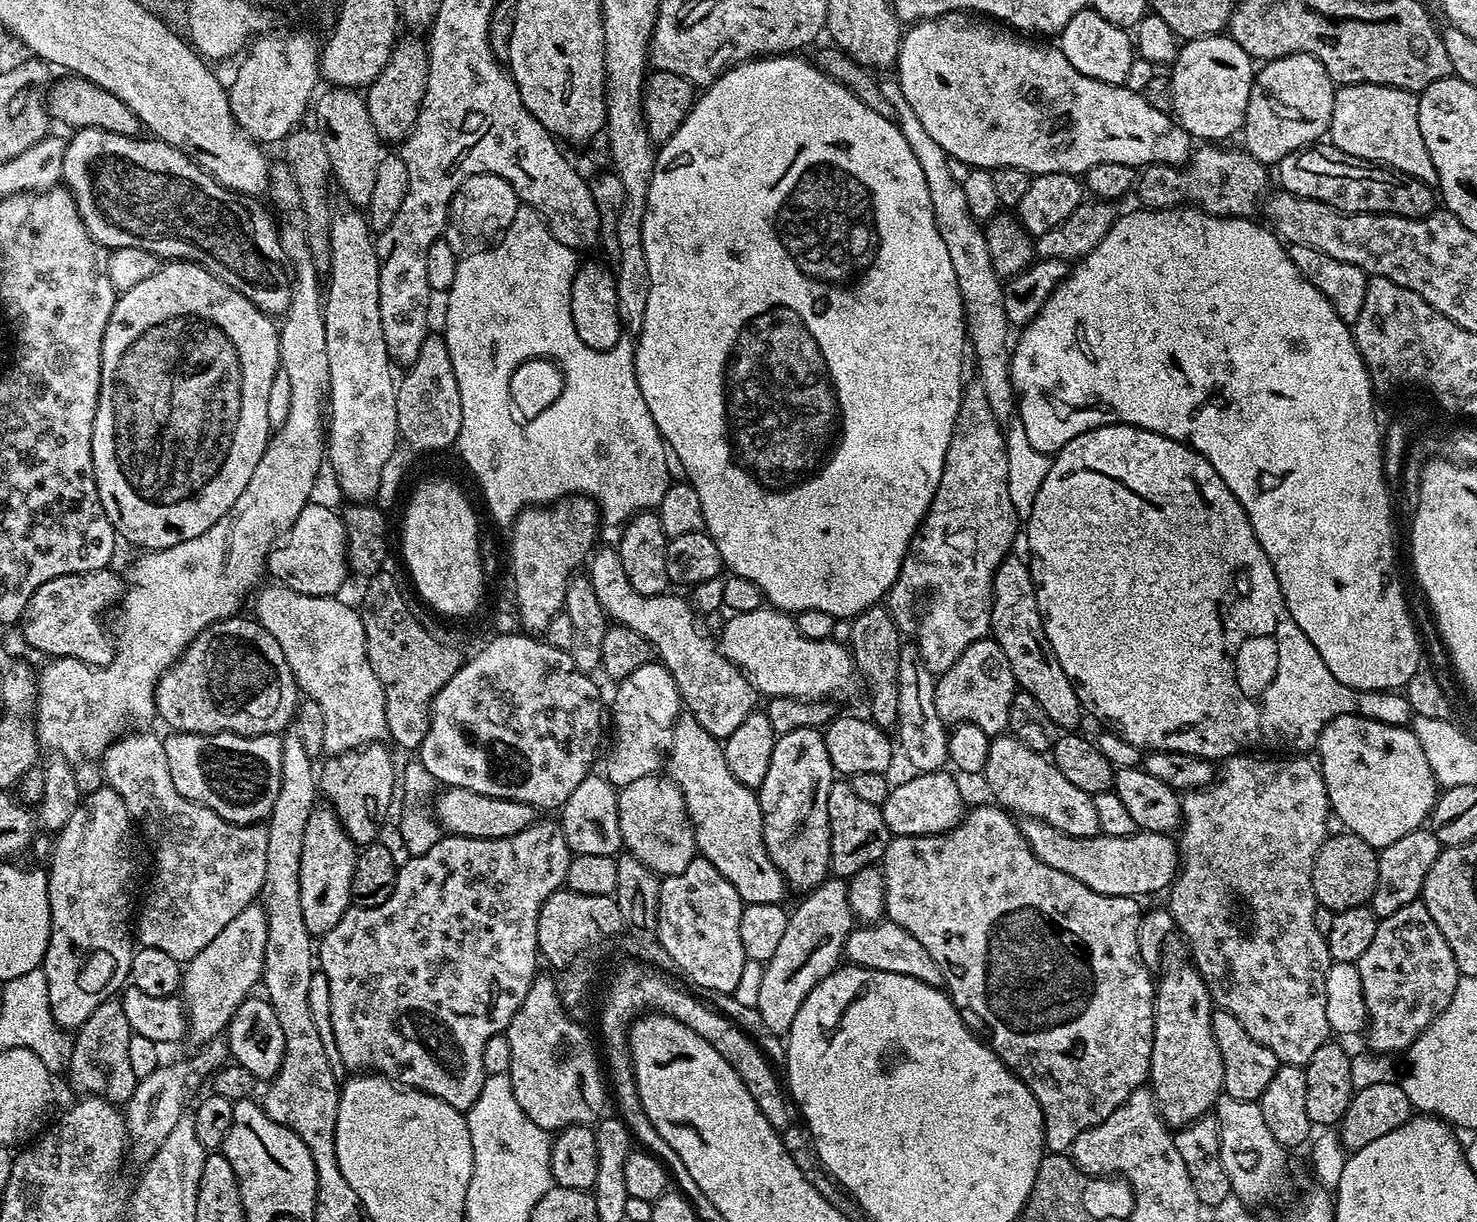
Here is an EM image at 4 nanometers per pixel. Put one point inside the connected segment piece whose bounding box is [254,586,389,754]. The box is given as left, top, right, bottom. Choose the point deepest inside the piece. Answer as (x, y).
(324, 641)

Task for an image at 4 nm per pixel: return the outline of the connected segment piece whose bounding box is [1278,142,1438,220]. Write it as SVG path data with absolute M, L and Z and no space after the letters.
M1328 142L1286 154L1286 158L1280 160L1278 171L1279 187L1283 191L1328 204L1340 212L1374 212L1422 220L1438 208L1438 196L1433 185L1424 184L1405 172L1397 172L1395 168L1357 162Z

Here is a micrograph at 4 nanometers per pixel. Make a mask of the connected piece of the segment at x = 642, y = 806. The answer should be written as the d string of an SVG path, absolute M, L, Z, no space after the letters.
M655 774L635 779L619 789L616 801L623 847L650 871L661 878L682 874L682 870L697 859L696 839L682 790L667 775Z

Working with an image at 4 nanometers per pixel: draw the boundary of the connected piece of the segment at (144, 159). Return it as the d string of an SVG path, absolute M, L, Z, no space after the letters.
M81 128L75 133L76 136L70 139L64 146L64 157L62 158L62 170L60 171L63 183L69 192L72 193L78 214L82 218L82 222L86 226L86 230L90 234L90 238L98 241L103 248L125 248L126 246L138 246L142 250L150 250L155 256L173 260L191 260L194 264L201 264L210 274L214 274L214 278L218 278L222 282L226 282L226 286L230 286L234 290L238 290L250 302L254 302L256 308L261 308L267 312L269 316L276 318L284 314L290 306L291 294L293 290L293 273L292 266L287 260L284 250L282 250L282 242L280 241L280 232L278 224L272 221L272 216L266 209L260 205L261 201L255 196L242 196L238 192L232 192L229 188L223 188L217 180L208 172L196 165L186 154L182 154L174 146L163 144L155 138L137 138L134 136L123 136L122 134L114 134L107 132L105 128Z

